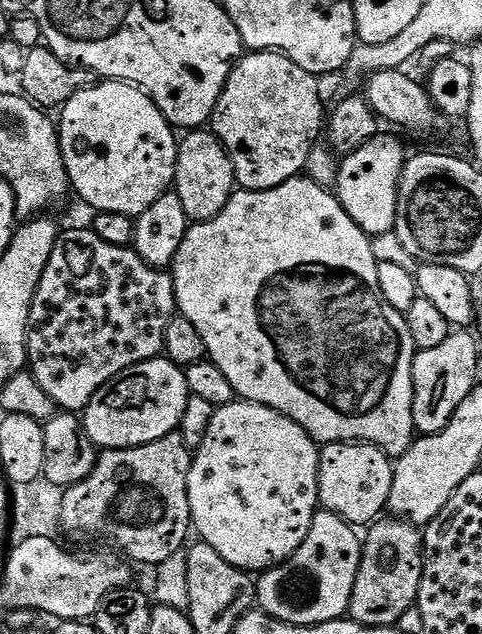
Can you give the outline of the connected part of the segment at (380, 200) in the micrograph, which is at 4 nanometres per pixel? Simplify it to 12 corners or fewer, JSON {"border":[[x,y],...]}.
{"border":[[379,132],[338,167],[336,197],[364,233],[389,234],[408,150]]}

